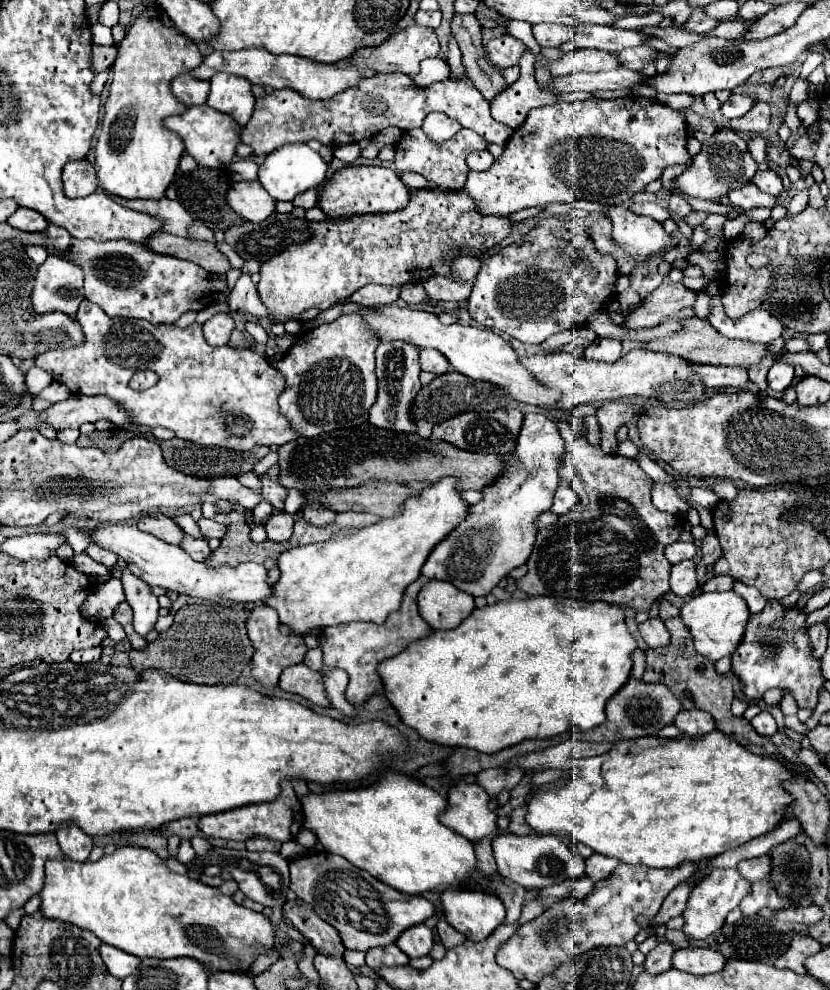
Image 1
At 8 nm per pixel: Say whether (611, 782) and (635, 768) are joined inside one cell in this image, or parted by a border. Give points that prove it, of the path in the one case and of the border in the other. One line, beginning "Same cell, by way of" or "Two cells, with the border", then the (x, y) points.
Same cell, by way of (624, 774)

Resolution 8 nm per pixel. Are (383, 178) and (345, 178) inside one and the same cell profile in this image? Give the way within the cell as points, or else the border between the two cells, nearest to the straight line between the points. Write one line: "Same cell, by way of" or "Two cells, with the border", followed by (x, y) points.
Same cell, by way of (347, 185)

